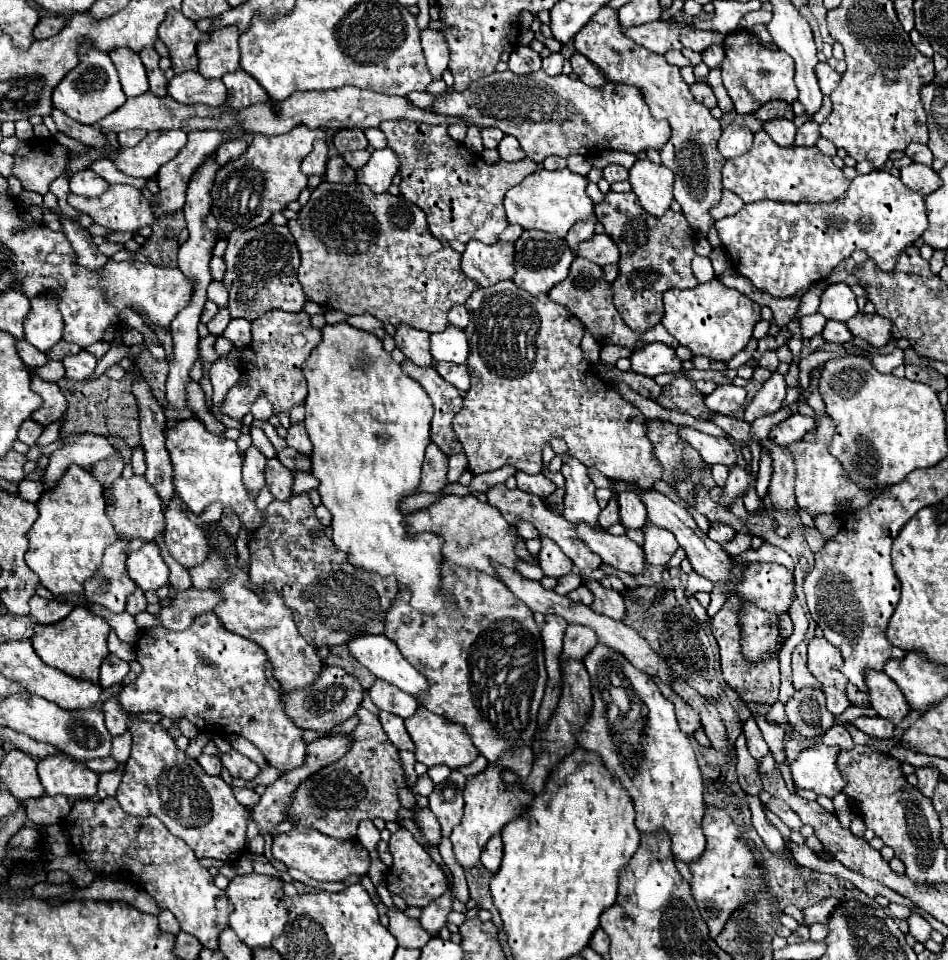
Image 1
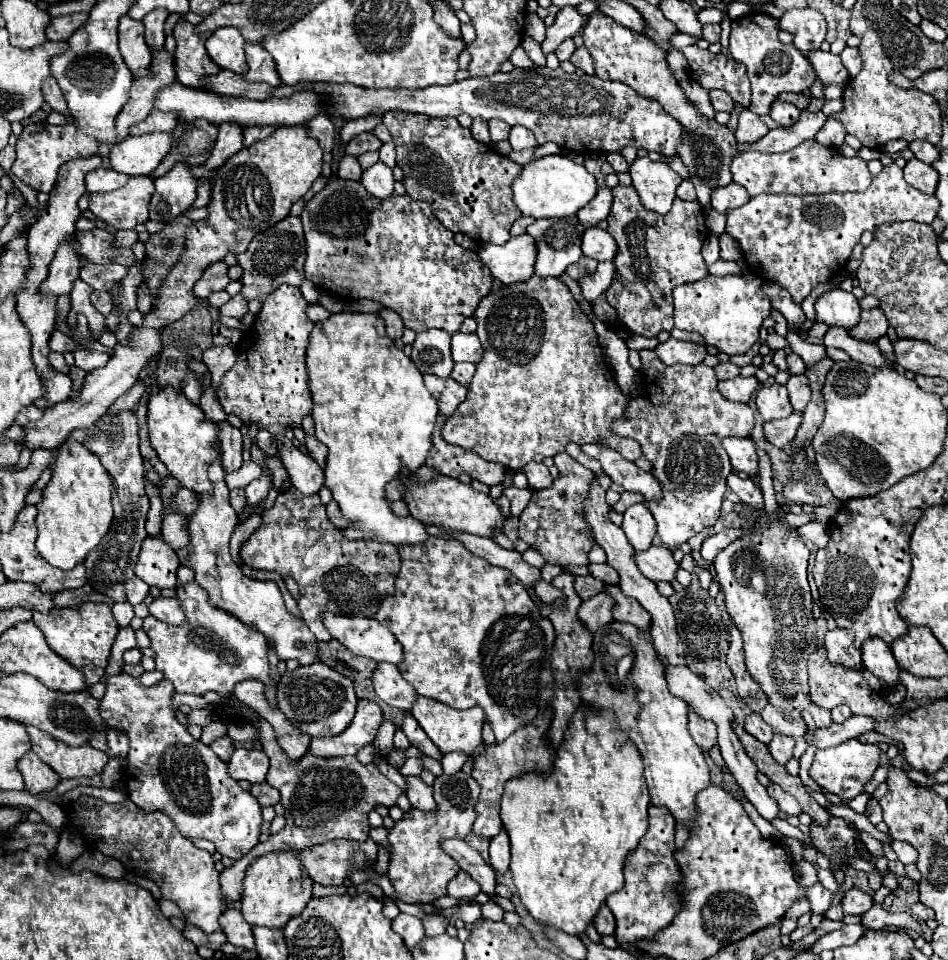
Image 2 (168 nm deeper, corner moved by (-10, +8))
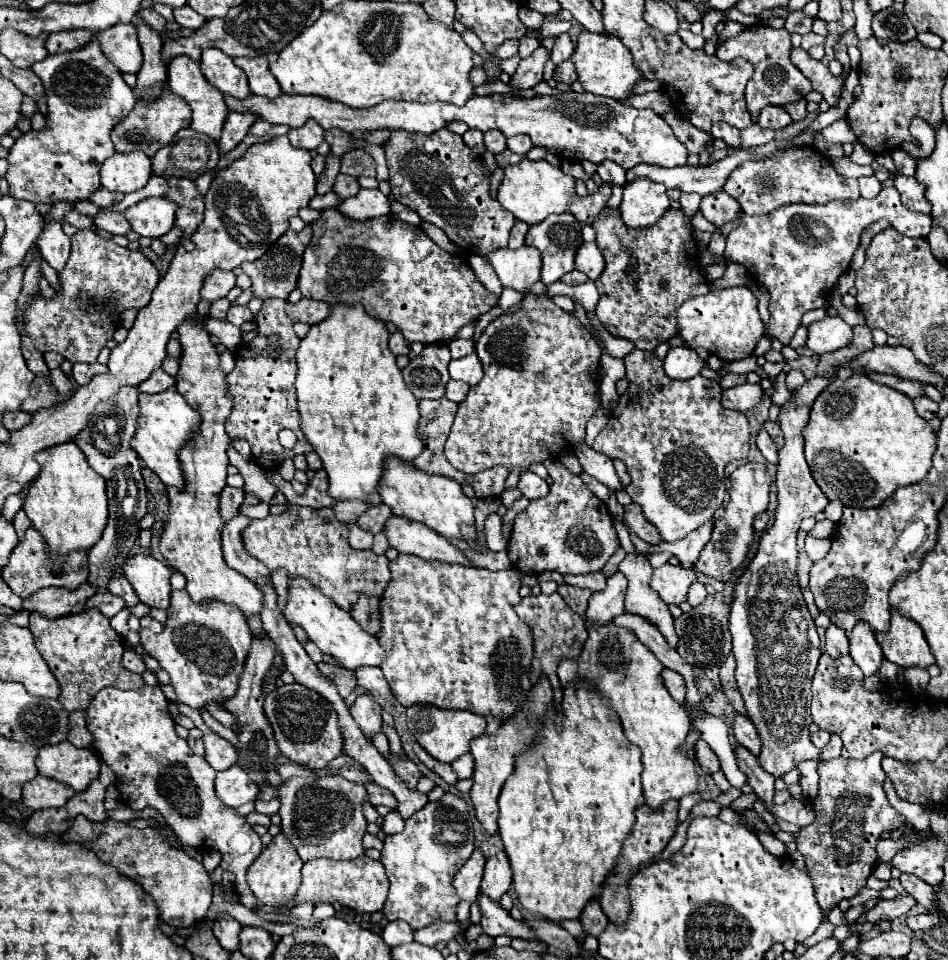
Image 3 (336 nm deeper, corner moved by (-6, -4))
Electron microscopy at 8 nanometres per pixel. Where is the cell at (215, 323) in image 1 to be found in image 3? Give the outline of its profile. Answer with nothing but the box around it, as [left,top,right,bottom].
[225,306,253,328]

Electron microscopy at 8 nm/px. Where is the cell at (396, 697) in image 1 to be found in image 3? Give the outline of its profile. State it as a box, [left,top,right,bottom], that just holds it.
[355,666,393,702]

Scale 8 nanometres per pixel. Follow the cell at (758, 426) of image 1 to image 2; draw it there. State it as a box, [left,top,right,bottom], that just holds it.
[787,376,811,412]

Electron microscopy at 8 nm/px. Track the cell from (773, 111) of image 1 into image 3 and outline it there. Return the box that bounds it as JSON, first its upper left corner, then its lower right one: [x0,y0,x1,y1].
[785,100,807,122]

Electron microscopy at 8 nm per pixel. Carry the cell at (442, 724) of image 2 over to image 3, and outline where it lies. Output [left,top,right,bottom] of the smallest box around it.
[407,704,485,762]

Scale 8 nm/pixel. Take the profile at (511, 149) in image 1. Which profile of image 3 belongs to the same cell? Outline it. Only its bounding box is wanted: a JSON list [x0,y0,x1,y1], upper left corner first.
[507,136,533,156]

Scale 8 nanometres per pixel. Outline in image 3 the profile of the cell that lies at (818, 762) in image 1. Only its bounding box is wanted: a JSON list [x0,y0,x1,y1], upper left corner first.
[795,752,905,912]

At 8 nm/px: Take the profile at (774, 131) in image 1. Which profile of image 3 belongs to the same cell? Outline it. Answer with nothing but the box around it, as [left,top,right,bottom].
[757,106,791,130]

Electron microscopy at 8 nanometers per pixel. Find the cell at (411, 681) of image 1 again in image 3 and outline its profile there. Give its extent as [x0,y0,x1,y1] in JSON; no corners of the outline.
[285,578,385,670]

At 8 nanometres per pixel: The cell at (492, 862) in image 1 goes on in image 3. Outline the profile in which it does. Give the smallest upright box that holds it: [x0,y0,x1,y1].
[481,852,511,902]

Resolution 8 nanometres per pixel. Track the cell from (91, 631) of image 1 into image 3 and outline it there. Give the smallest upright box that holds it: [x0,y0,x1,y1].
[29,610,143,712]

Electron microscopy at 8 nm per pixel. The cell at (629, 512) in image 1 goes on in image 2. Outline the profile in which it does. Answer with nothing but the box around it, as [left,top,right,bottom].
[621,504,655,552]

